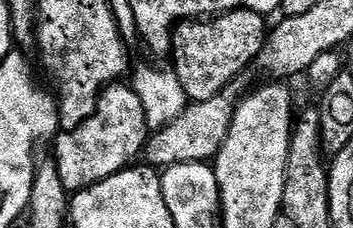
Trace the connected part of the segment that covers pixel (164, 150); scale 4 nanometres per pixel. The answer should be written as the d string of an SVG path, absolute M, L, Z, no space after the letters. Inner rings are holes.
M244 76L236 77L219 95L206 101L189 103L174 122L154 132L146 141L143 150L144 160L153 167L168 167L196 161L212 162L231 131L239 99L246 96L245 80Z

